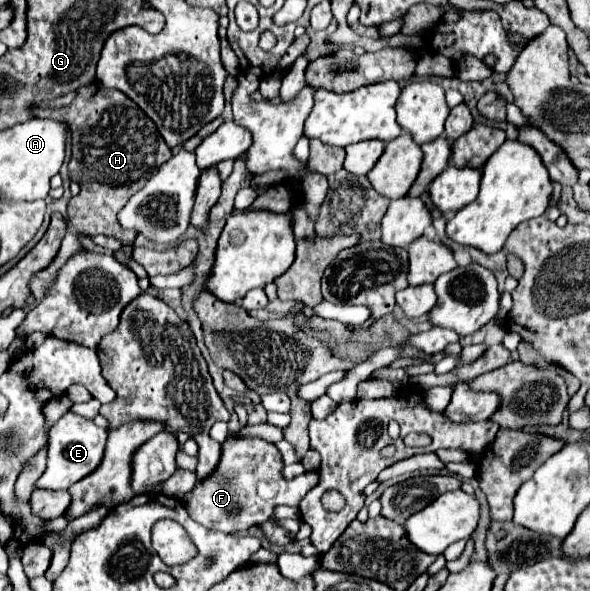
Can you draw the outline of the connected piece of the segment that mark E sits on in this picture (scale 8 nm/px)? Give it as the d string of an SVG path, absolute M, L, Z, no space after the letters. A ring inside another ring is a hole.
M66 413L62 419L54 423L50 429L50 443L48 443L48 467L44 475L36 481L40 489L68 489L76 481L90 475L102 461L106 449L108 431L96 427L92 419L80 417L76 413Z

